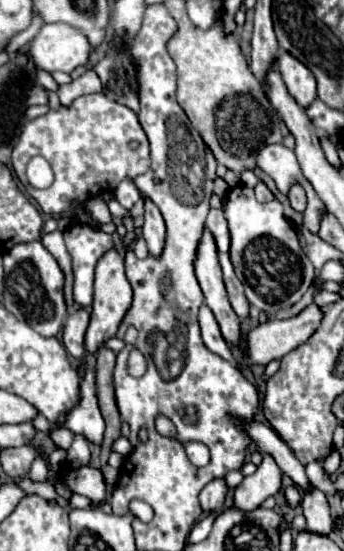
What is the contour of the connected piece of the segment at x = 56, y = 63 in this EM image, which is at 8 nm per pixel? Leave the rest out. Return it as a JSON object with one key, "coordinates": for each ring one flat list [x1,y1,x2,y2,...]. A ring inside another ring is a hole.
{"coordinates":[[45,24,39,34,33,38,31,48,29,48,29,56,35,62,35,66,39,70,45,72,73,72,77,66,87,64,89,60,89,52,91,46,87,46,87,38,83,38,83,34,79,34,79,30,75,30,73,26,67,24]]}

